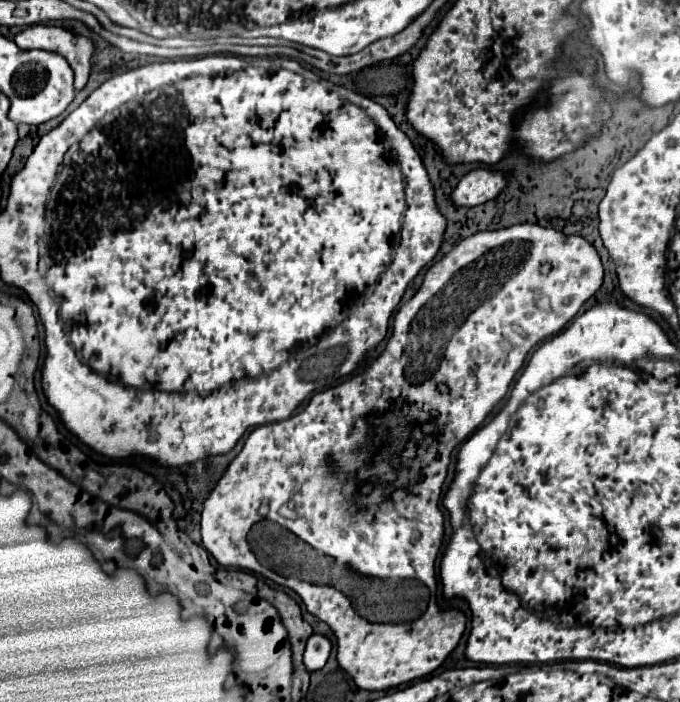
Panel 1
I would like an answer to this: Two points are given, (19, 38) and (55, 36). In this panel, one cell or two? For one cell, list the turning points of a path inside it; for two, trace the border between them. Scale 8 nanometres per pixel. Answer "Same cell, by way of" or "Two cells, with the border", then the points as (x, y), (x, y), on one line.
Same cell, by way of (46, 32)

